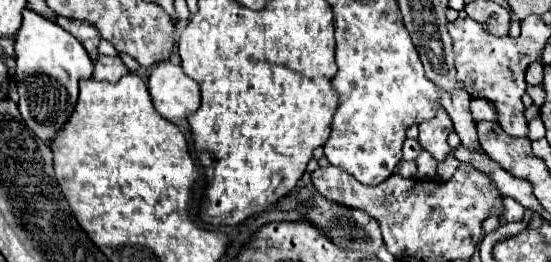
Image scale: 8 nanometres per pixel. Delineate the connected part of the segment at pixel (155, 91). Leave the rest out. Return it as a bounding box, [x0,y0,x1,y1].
[147,60,201,122]

